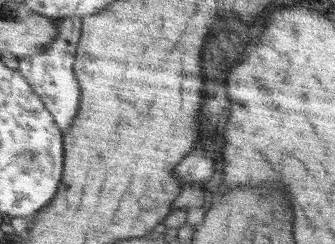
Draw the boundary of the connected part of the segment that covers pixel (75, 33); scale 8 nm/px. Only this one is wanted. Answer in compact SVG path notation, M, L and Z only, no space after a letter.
M76 16L62 17L58 18L56 23L58 23L58 35L54 37L54 42L49 44L42 54L20 58L18 71L42 100L45 109L54 115L58 127L66 130L70 126L70 121L74 120L74 115L78 111L78 101L80 101L80 85L76 80L73 67L83 29L83 19Z

